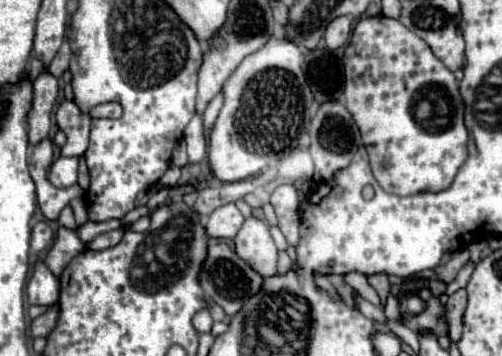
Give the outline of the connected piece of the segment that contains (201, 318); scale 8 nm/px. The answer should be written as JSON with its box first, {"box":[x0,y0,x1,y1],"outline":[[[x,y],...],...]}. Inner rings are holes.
{"box":[192,310,212,334],"outline":[[[200,310],[200,312],[192,318],[192,326],[196,328],[196,332],[198,332],[198,334],[210,332],[210,328],[212,328],[212,318],[210,318],[210,312],[208,312],[208,310]]]}

